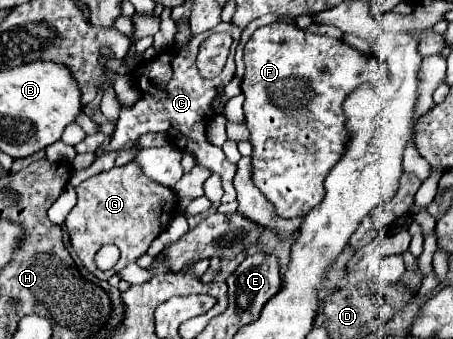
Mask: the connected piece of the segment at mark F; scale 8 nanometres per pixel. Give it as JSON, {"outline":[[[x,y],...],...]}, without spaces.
{"outline":[[[272,23],[272,25],[256,29],[254,35],[250,37],[250,41],[244,47],[244,61],[246,61],[246,73],[242,77],[242,93],[246,97],[244,117],[246,117],[246,127],[250,131],[250,143],[252,143],[252,183],[258,185],[258,189],[274,205],[274,209],[280,217],[304,217],[310,209],[314,209],[318,203],[322,203],[322,199],[324,199],[324,179],[332,171],[332,167],[342,159],[342,155],[346,153],[348,129],[346,129],[346,117],[344,117],[344,111],[342,111],[342,103],[346,101],[346,97],[358,85],[362,85],[362,83],[380,83],[382,79],[386,79],[386,63],[378,63],[378,59],[374,59],[374,53],[368,53],[368,55],[360,53],[354,47],[350,47],[348,43],[344,43],[342,39],[312,35],[312,33],[306,33],[306,31],[298,29],[292,23]]]}

